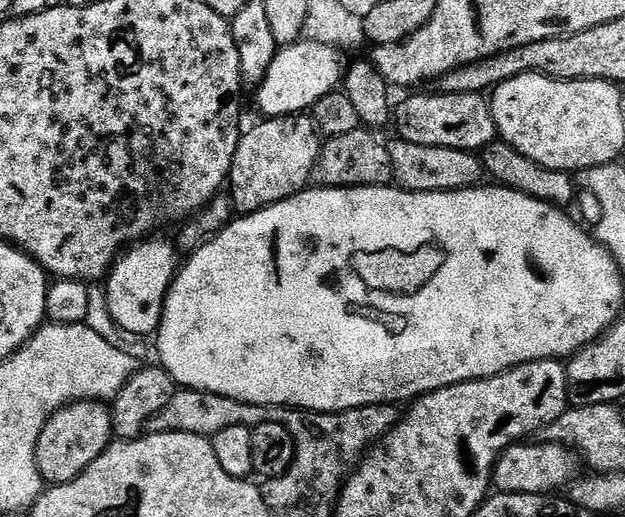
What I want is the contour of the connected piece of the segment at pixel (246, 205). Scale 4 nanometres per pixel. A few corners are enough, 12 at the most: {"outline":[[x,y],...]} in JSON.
{"outline":[[308,113],[242,133],[227,190],[242,215],[314,181],[323,135]]}

